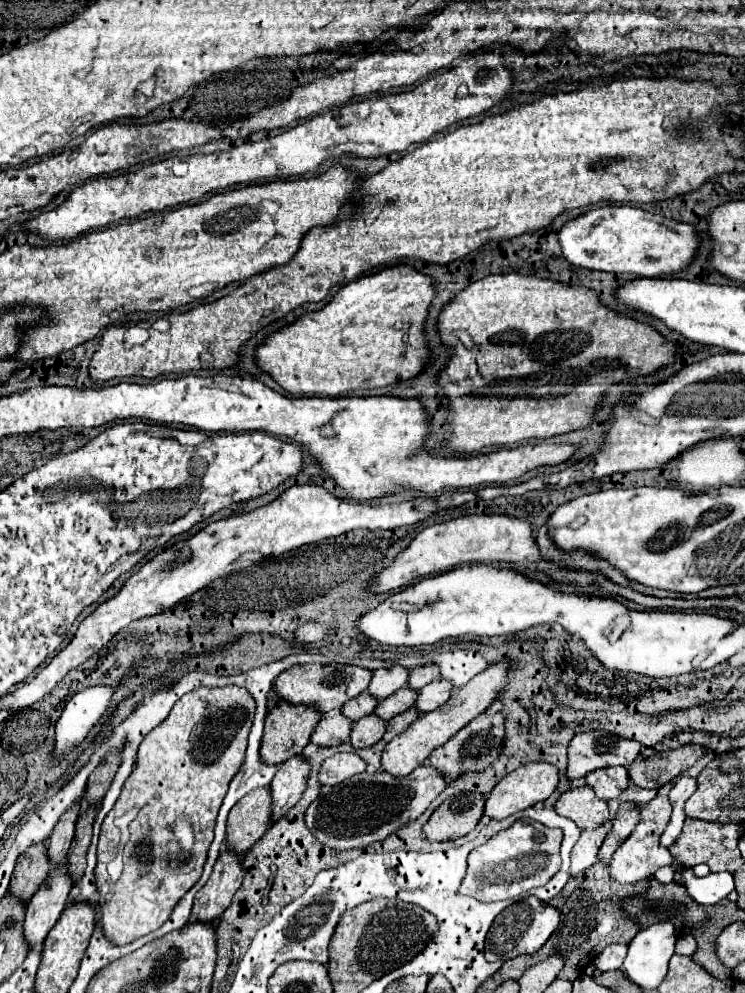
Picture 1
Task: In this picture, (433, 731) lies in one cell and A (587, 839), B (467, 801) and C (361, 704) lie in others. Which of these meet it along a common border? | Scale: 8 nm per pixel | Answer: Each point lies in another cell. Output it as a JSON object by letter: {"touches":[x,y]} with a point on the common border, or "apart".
{"A":"apart","B":"apart","C":"apart"}

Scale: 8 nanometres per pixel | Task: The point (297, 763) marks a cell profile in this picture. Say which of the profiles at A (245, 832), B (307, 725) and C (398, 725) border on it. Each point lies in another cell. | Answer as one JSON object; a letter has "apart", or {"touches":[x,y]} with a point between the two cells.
{"A":{"touches":[270,803]},"B":{"touches":[287,759]},"C":"apart"}

